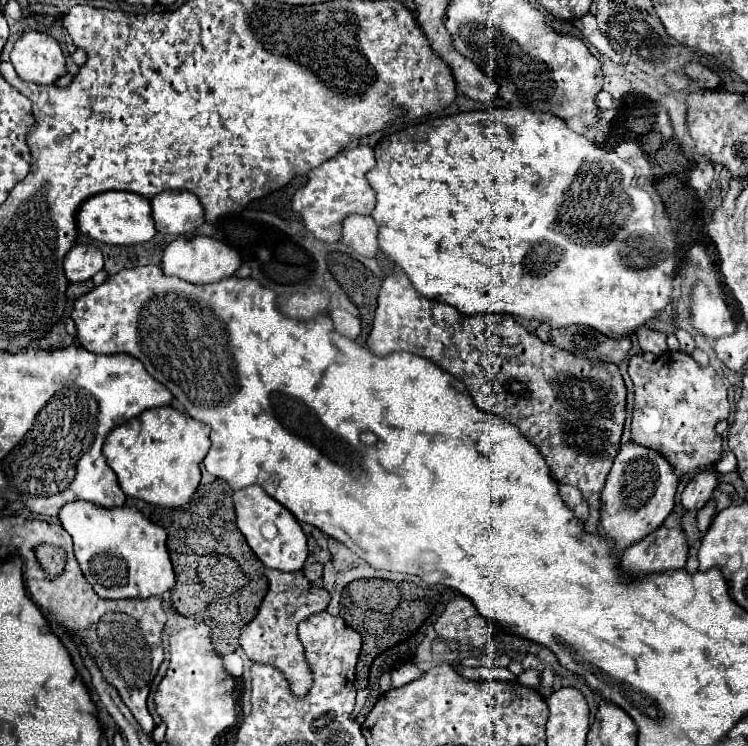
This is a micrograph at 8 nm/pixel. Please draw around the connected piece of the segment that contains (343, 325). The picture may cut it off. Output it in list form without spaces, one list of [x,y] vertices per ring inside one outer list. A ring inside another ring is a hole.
[[[334,309],[330,313],[330,317],[332,317],[332,323],[334,323],[334,327],[336,327],[338,333],[342,333],[342,335],[346,335],[350,339],[358,337],[358,333],[360,333],[360,321],[354,315],[346,313],[344,309]]]

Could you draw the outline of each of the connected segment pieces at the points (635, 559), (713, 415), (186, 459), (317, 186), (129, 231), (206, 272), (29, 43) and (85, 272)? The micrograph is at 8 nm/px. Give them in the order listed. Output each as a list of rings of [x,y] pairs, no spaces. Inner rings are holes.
[[[658,527],[622,553],[622,569],[630,575],[680,569],[688,559],[688,537],[680,527]]]
[[[668,351],[654,363],[646,363],[642,355],[634,355],[628,373],[634,381],[632,441],[658,449],[658,453],[670,461],[678,477],[686,471],[712,467],[722,455],[722,437],[714,427],[730,413],[726,385],[716,371],[710,365],[698,365],[688,353]]]
[[[164,405],[164,407],[146,409],[138,417],[116,427],[114,433],[110,433],[106,437],[102,453],[104,453],[110,469],[116,473],[122,491],[128,497],[142,499],[150,505],[176,509],[176,507],[186,505],[192,499],[194,491],[198,489],[198,485],[200,485],[200,463],[206,457],[208,449],[210,449],[210,427],[188,417],[186,413],[182,413],[170,405]]]
[[[358,145],[338,153],[336,157],[324,161],[320,167],[310,169],[308,181],[292,197],[292,211],[300,213],[304,227],[324,243],[340,241],[342,221],[348,215],[370,215],[376,205],[376,193],[370,187],[366,173],[376,165],[374,151],[368,145]]]
[[[104,191],[86,199],[76,213],[76,229],[78,233],[84,233],[108,245],[146,243],[156,235],[156,229],[152,223],[150,201],[130,191]]]
[[[192,235],[192,237],[178,237],[164,247],[160,269],[164,275],[174,275],[188,283],[200,285],[200,283],[216,283],[230,277],[240,267],[240,263],[242,261],[238,253],[234,253],[234,249],[230,249],[230,245],[226,245],[224,241],[216,241],[204,235]]]
[[[42,31],[24,33],[10,53],[10,63],[20,79],[52,85],[66,73],[66,61],[54,37]]]
[[[74,245],[64,257],[64,275],[70,283],[92,279],[104,267],[104,257],[94,245]]]

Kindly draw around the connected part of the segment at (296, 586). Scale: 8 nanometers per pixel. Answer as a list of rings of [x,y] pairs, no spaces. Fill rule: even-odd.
[[[266,569],[266,577],[268,577],[268,593],[266,593],[254,621],[242,629],[240,645],[252,661],[280,669],[290,683],[292,695],[302,699],[312,687],[312,673],[310,673],[310,667],[304,657],[304,647],[296,635],[296,627],[302,619],[306,619],[318,611],[324,611],[330,603],[330,595],[326,589],[314,587],[304,577],[302,571],[284,573],[284,571]]]

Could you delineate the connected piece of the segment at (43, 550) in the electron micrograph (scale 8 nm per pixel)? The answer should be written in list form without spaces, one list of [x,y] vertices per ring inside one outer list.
[[[38,545],[34,547],[34,553],[36,553],[36,559],[40,563],[40,567],[56,577],[64,571],[66,567],[66,551],[62,547],[52,547],[52,545]]]

